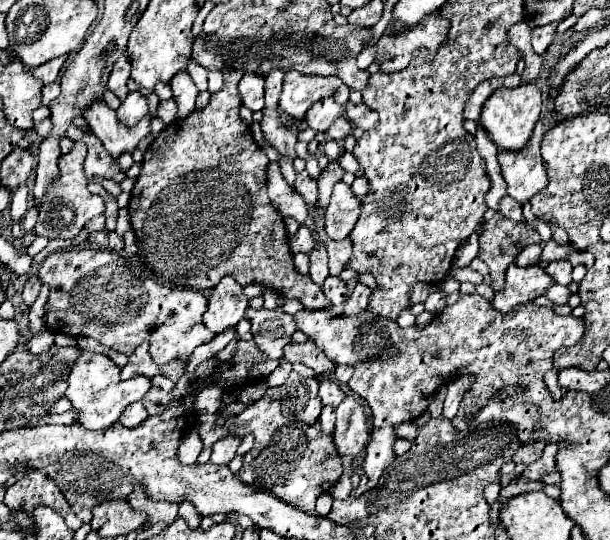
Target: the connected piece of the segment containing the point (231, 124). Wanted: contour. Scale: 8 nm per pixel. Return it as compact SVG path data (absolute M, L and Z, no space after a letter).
M224 67L222 73L224 87L212 95L210 103L204 109L192 111L186 119L176 119L166 125L144 153L142 171L134 183L128 205L138 253L152 267L154 275L170 285L214 289L224 275L234 275L240 285L260 283L284 291L284 297L300 299L308 309L332 307L322 287L294 269L284 221L266 195L268 159L256 145L250 127L238 115L242 105L238 81L244 73L230 67Z

